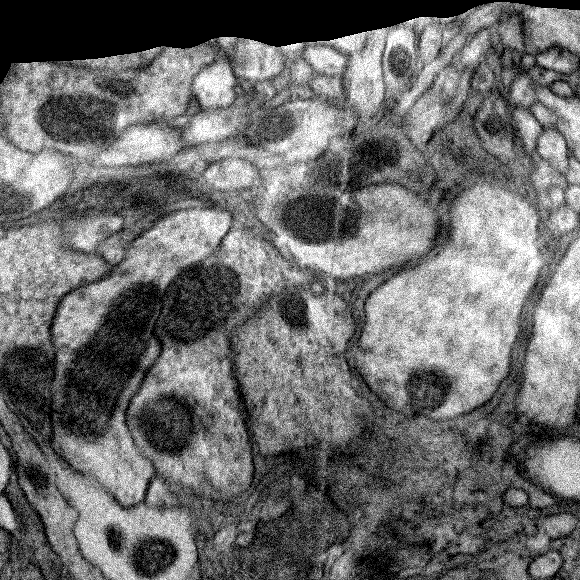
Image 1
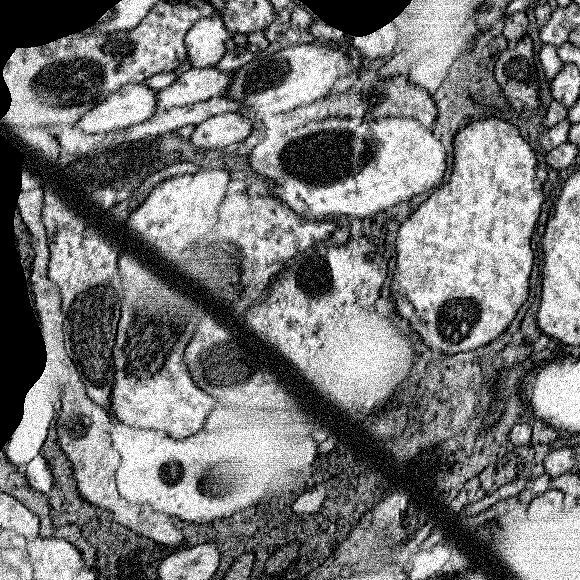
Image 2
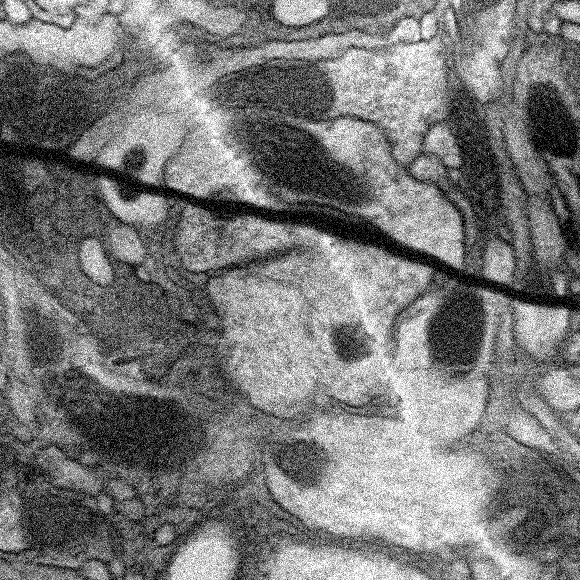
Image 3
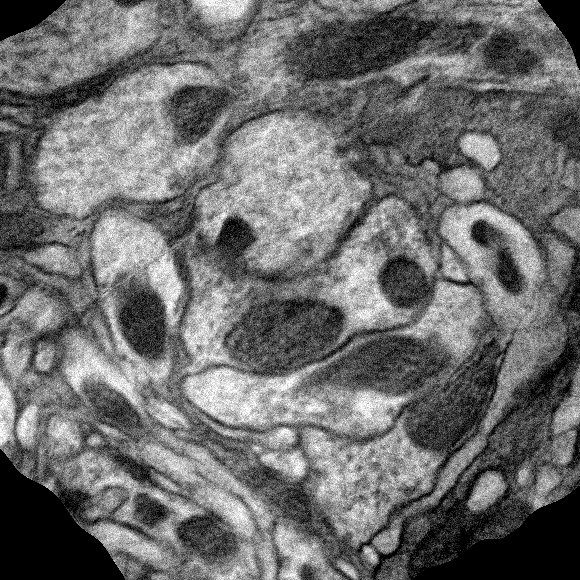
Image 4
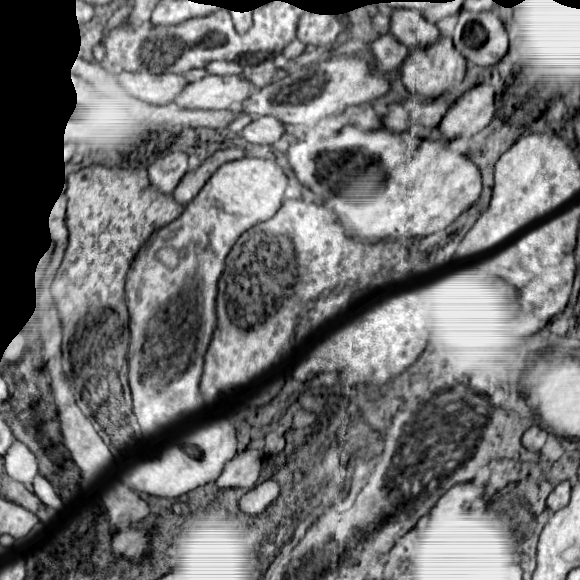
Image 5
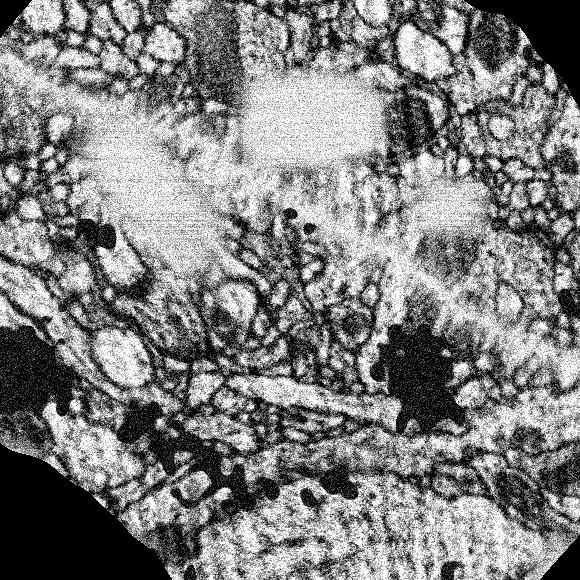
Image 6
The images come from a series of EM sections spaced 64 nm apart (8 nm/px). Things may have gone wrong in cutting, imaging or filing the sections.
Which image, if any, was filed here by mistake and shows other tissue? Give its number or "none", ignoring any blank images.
6

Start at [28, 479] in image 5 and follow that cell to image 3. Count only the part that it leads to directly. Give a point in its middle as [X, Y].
[185, 6]

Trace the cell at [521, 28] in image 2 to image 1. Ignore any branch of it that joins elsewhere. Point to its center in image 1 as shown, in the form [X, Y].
[483, 81]

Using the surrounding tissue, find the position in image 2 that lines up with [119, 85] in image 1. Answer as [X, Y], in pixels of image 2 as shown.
[110, 45]

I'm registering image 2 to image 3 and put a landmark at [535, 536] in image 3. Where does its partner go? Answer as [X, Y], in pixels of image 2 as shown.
[535, 70]

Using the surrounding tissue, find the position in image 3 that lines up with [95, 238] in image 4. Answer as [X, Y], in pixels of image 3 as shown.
[472, 420]

